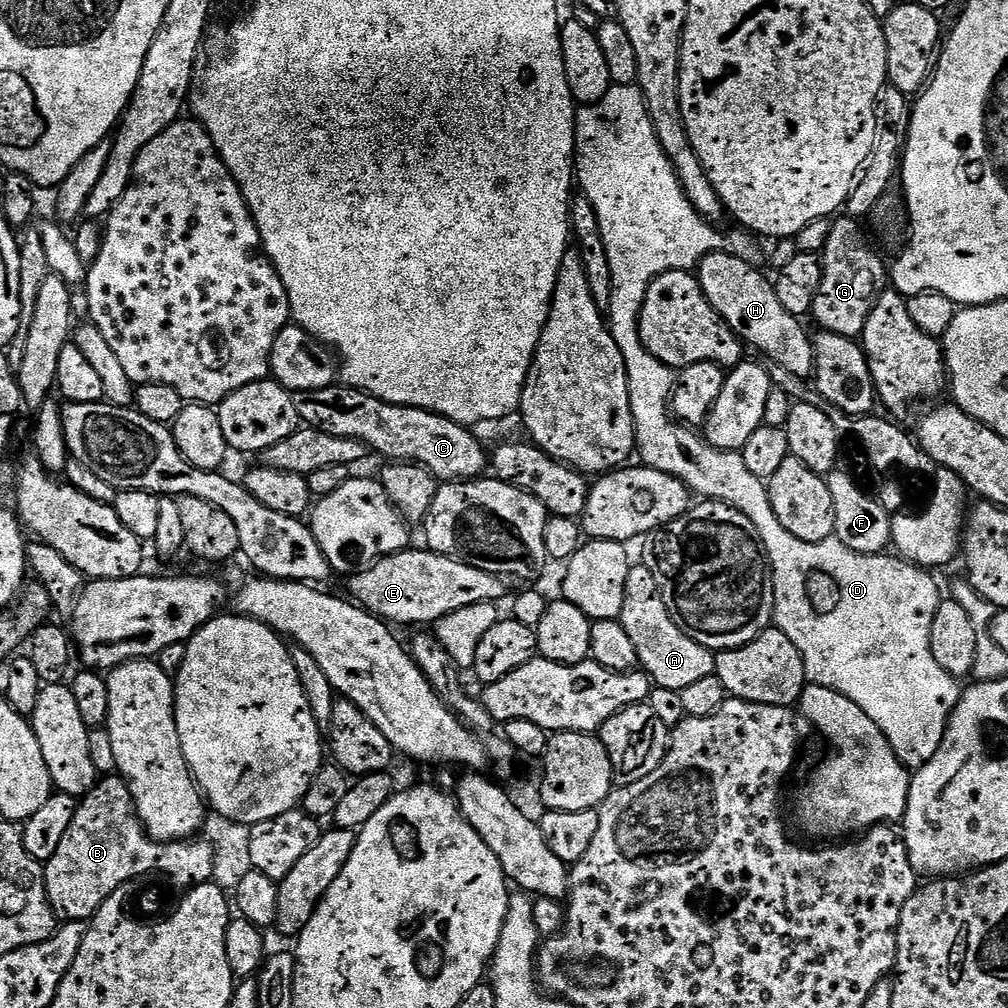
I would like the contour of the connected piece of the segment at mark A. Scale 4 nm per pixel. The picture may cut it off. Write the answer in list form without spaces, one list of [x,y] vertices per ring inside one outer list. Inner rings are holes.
[[[643,562],[633,563],[630,574],[626,574],[626,596],[619,621],[634,650],[638,650],[639,667],[655,687],[657,684],[672,694],[679,694],[686,690],[686,686],[699,682],[701,678],[716,675],[716,653],[694,642],[694,638],[690,638],[676,625],[670,610],[666,610],[666,602],[662,602],[654,574],[650,574]]]

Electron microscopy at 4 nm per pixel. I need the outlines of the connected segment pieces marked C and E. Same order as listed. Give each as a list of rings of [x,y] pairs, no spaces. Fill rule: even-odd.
[[[333,386],[322,390],[298,392],[292,397],[294,410],[298,410],[300,424],[309,428],[317,428],[326,434],[334,434],[342,438],[354,438],[362,442],[373,453],[377,452],[388,462],[411,462],[420,464],[438,482],[463,482],[474,480],[485,475],[490,464],[490,456],[480,445],[471,427],[454,422],[450,418],[440,416],[436,412],[427,412],[421,408],[407,408],[397,404],[387,404],[365,392],[347,386]]]
[[[431,550],[412,551],[395,552],[366,569],[352,573],[346,580],[347,595],[364,611],[389,625],[432,626],[443,616],[454,614],[454,610],[466,610],[466,606],[479,604],[496,604],[508,592],[503,576],[466,566],[454,558],[446,558]]]

